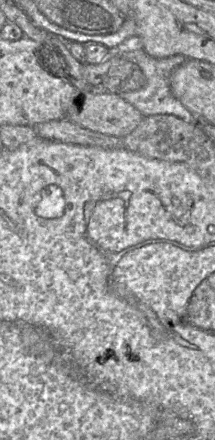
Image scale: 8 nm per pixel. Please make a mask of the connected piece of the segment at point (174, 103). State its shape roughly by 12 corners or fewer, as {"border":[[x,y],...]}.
{"border":[[143,49],[119,54],[145,76],[119,96],[144,116],[167,114],[195,124],[176,99],[170,76],[182,55],[154,58]]}

